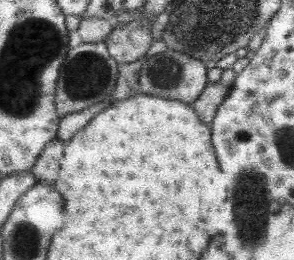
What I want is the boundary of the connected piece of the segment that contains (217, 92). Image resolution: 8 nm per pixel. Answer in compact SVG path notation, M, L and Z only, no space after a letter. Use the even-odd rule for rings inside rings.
M233 68L222 70L221 79L215 81L215 83L210 83L202 91L197 101L191 104L205 123L212 123L218 113L219 106L226 101L235 79L236 73L233 71Z

